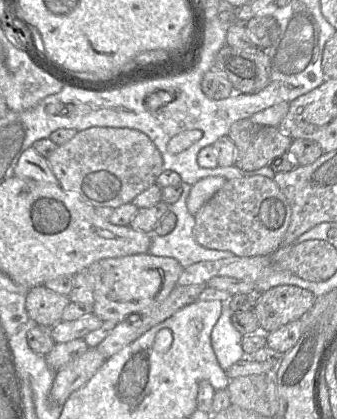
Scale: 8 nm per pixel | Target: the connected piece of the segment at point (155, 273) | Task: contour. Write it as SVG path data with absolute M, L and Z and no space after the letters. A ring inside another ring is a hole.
M149 253L106 258L94 262L87 272L93 283L93 314L103 322L120 323L131 315L146 315L159 306L177 285L184 267L174 258Z

